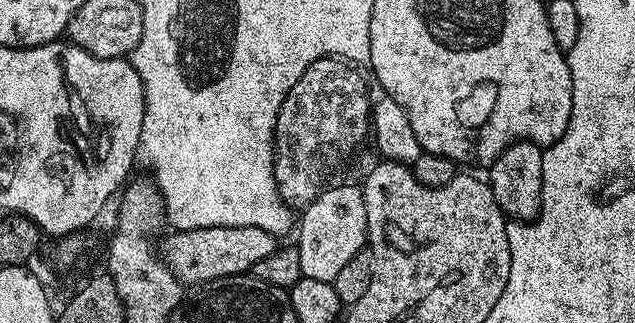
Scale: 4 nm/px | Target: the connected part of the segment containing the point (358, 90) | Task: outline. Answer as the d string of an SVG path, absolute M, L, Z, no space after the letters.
M325 56L311 62L307 70L285 95L273 131L273 174L281 201L290 206L310 204L334 179L337 167L360 146L365 135L371 132L371 92L365 89L365 80L356 72L350 61L335 56Z

